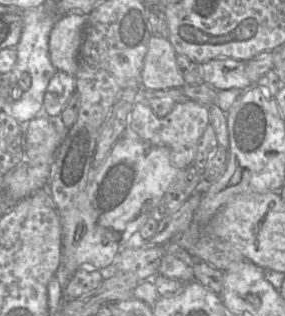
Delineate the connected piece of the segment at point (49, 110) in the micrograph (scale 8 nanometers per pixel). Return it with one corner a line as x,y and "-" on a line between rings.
56,71
46,89
42,113
51,119
58,118
74,92
74,76

